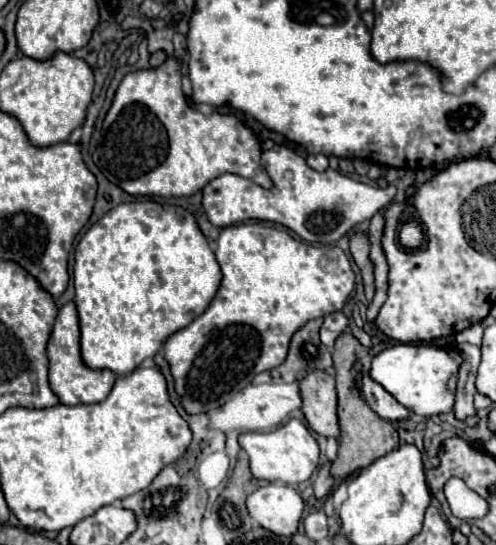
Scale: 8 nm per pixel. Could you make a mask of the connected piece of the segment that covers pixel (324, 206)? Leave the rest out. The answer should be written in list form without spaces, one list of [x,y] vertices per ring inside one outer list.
[[[275,145],[271,151],[263,153],[263,167],[273,181],[271,189],[263,189],[251,179],[233,173],[225,173],[203,187],[203,209],[213,225],[229,227],[249,219],[273,221],[295,231],[309,243],[335,243],[355,225],[385,209],[397,193],[395,185],[385,189],[359,185],[353,191],[351,177],[345,177],[333,169],[319,173],[311,169],[301,155],[283,145]]]

